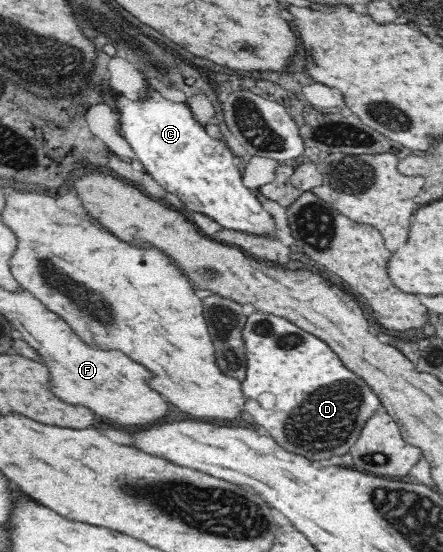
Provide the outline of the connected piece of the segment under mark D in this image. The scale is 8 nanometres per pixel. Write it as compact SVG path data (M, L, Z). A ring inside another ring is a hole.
M256 311L247 317L242 339L247 357L247 376L242 379L242 391L247 398L244 411L249 412L255 423L263 426L287 452L312 461L325 460L331 456L341 457L349 453L357 442L366 420L376 410L383 408L369 386L351 370L347 370L323 340L307 334L286 318Z

